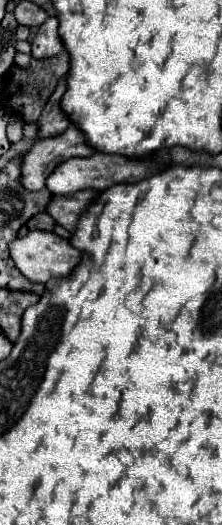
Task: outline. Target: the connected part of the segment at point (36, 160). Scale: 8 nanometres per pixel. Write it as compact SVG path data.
M70 126L66 134L36 142L22 156L20 186L24 190L38 192L44 188L46 178L60 162L74 156L90 156L90 154L94 154L94 150L86 144L86 138L80 134L80 130Z

